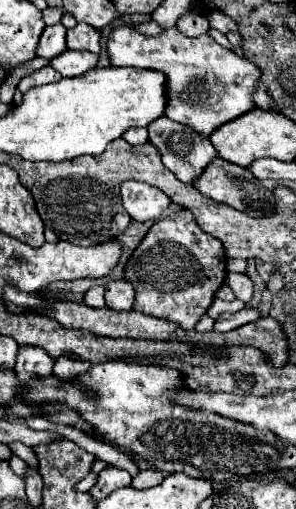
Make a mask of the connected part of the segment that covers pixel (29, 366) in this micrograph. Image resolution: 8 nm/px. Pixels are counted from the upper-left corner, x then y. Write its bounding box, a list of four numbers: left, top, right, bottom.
[16,347,54,381]

